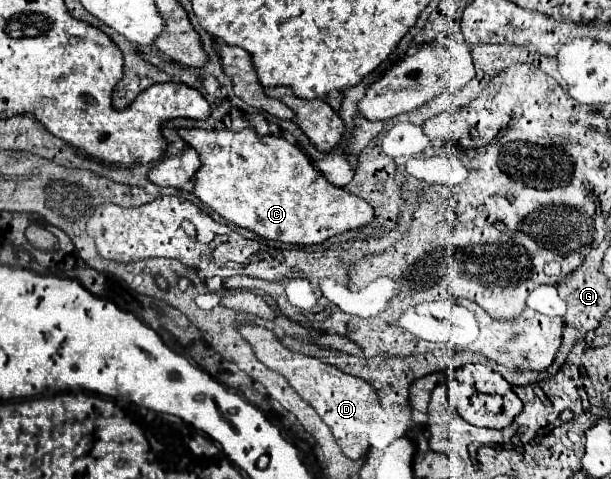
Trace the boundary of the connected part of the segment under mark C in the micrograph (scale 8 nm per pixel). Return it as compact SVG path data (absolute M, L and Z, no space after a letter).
M181 129L179 137L197 151L201 159L201 167L197 169L195 177L191 179L195 185L195 195L213 211L217 211L225 221L231 221L237 227L245 227L259 237L283 241L291 245L317 245L327 241L329 237L359 229L373 221L373 209L363 199L347 193L347 189L331 185L309 161L305 153L285 137L257 137L255 129L243 131L203 131L203 129Z

